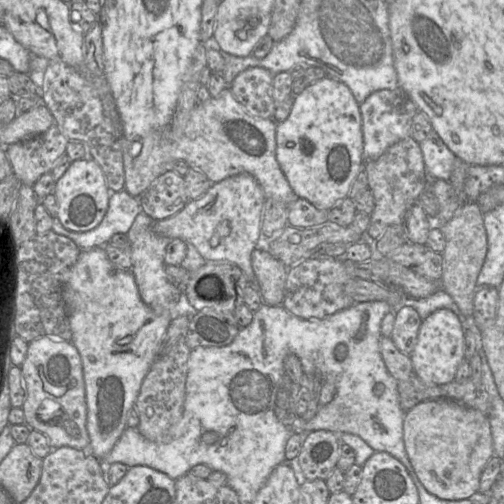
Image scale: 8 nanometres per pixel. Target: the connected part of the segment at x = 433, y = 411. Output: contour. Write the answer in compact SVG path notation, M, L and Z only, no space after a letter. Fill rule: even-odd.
M452 400L424 401L406 412L403 439L411 465L430 494L443 500L463 500L479 492L481 474L494 455L488 416Z

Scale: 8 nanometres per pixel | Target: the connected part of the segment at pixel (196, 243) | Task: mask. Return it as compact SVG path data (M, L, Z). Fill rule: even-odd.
M241 173L213 183L208 191L175 216L154 221L152 231L161 237L180 238L194 246L207 262L232 262L242 269L250 284L256 286L252 252L261 233L266 196L254 176Z

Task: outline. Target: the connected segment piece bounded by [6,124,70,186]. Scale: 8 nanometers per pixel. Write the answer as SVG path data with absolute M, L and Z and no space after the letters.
M53 124L45 133L6 147L14 175L23 185L33 186L66 154L68 140Z

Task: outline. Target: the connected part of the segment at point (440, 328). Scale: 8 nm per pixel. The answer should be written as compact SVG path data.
M441 308L422 320L419 328L417 343L410 355L414 374L427 385L443 385L455 380L456 372L464 360L464 328L452 310Z

